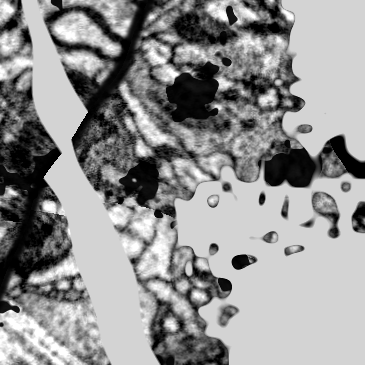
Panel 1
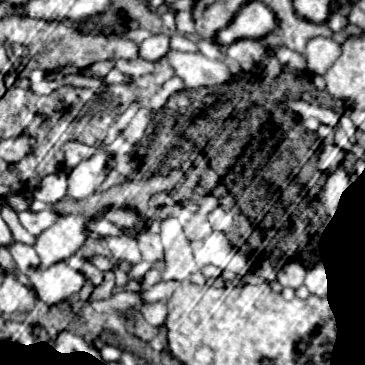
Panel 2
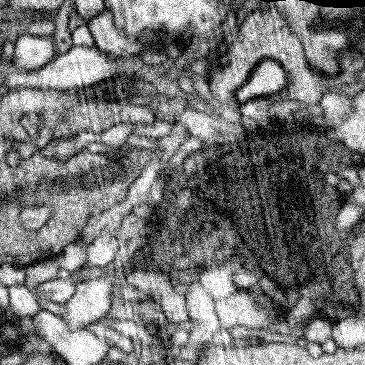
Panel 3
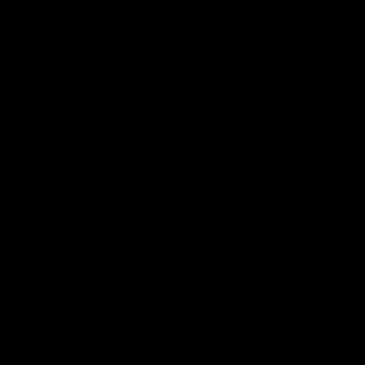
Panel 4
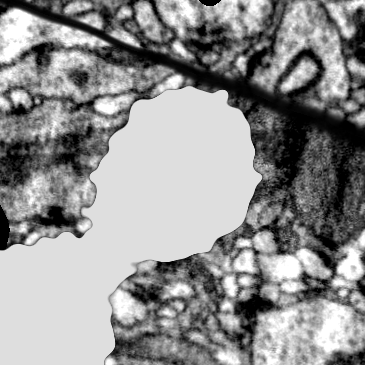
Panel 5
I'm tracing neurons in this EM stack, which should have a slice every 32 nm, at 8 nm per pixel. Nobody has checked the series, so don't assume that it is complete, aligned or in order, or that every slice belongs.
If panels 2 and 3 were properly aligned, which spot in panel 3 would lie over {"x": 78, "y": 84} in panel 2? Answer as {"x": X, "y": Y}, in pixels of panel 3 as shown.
{"x": 96, "y": 150}

